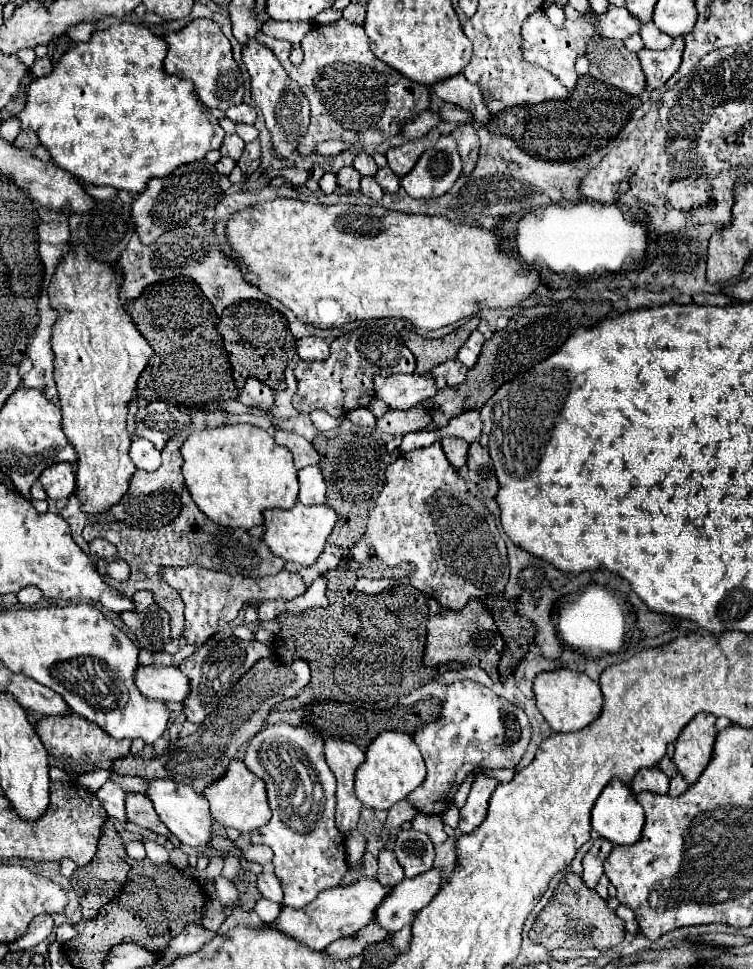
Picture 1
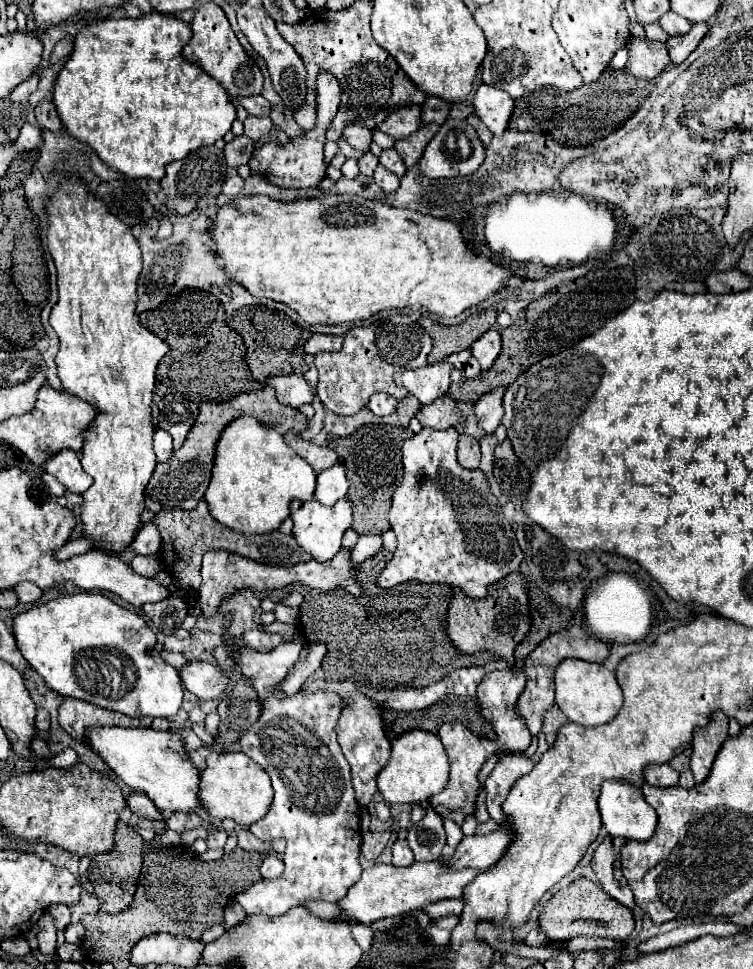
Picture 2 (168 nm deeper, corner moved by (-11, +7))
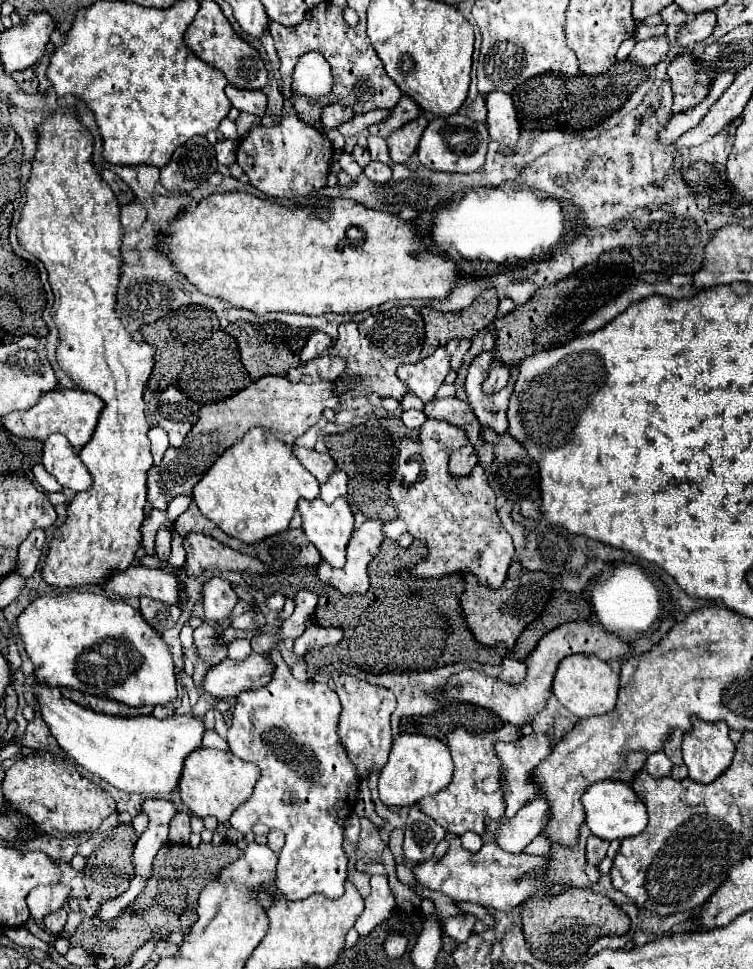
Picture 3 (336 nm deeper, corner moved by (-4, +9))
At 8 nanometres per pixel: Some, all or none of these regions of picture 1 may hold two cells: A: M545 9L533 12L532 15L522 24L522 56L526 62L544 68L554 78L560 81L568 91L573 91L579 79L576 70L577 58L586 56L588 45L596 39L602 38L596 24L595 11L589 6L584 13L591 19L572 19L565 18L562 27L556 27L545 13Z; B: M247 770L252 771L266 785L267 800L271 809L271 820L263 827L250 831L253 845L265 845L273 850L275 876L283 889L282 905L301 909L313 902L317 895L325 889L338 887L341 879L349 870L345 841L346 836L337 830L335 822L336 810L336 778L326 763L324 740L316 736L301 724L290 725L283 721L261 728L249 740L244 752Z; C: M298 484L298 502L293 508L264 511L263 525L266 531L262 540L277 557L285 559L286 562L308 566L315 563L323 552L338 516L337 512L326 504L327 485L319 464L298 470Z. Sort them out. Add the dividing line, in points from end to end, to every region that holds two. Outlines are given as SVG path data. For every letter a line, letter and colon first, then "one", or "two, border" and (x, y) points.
A: one
B: one
C: two, border (298, 502), (306, 505), (325, 504)

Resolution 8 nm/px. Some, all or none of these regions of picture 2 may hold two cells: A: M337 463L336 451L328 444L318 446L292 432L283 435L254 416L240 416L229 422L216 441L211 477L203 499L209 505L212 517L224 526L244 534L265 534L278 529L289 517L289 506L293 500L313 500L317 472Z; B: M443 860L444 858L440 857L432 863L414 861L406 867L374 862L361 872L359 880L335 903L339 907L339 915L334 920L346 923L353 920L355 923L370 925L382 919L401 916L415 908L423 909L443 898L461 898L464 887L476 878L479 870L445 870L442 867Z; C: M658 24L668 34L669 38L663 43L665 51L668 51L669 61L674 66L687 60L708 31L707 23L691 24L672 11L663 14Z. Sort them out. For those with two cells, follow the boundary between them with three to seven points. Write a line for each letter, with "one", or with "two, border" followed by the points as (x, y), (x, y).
A: two, border (283, 435), (283, 439), (316, 472)
B: one
C: two, border (693, 24), (685, 33), (669, 37)

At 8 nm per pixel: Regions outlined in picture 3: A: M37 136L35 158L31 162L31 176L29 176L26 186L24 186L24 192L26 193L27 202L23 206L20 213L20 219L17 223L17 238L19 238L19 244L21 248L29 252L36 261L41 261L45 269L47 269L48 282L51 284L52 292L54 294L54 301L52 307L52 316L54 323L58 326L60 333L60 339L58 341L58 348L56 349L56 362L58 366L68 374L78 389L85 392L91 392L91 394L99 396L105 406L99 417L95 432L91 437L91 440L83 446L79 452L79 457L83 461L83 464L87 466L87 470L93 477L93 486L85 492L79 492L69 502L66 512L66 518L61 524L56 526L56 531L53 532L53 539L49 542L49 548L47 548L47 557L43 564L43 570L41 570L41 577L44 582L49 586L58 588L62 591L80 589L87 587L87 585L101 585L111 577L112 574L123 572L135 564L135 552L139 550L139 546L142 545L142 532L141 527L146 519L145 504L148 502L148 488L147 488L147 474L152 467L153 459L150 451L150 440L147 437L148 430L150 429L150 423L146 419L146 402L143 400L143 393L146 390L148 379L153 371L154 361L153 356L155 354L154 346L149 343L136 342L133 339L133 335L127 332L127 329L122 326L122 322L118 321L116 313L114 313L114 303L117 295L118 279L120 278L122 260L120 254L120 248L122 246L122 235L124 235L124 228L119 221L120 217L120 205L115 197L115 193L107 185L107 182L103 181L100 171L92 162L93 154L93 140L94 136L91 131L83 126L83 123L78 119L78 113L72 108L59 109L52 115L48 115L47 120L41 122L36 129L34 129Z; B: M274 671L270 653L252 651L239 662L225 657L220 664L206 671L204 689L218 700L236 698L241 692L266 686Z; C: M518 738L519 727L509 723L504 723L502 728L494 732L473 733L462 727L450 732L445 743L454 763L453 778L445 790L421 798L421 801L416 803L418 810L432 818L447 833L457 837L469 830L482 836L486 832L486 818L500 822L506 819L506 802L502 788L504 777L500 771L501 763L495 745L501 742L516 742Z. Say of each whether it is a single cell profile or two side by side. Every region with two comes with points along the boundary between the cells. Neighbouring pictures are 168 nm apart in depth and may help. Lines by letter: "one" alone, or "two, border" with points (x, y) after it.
A: one
B: one
C: one

